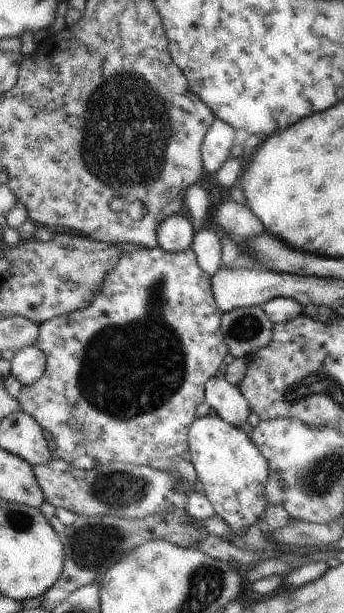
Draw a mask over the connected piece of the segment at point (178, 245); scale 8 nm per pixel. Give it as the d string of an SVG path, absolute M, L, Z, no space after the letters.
M185 212L171 214L157 228L157 244L167 252L183 252L192 245L192 221Z

